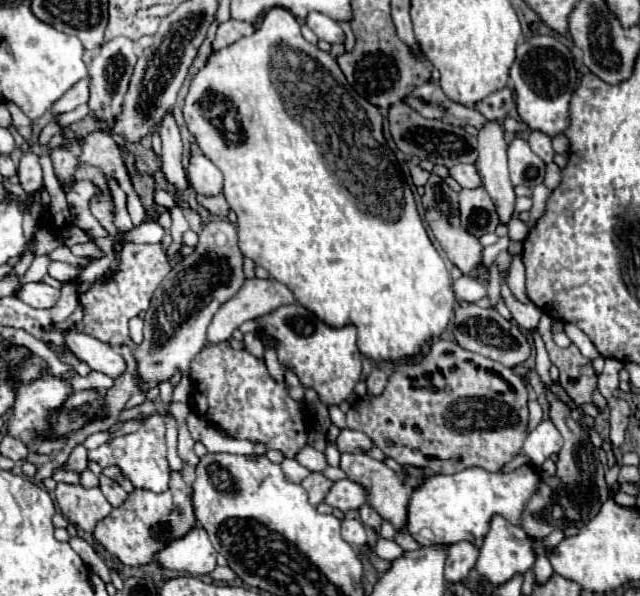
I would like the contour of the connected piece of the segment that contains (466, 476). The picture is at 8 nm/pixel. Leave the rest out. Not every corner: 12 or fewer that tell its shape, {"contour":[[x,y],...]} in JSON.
{"contour":[[473,466],[427,476],[405,528],[421,546],[481,546],[493,514],[519,524],[539,484]]}

